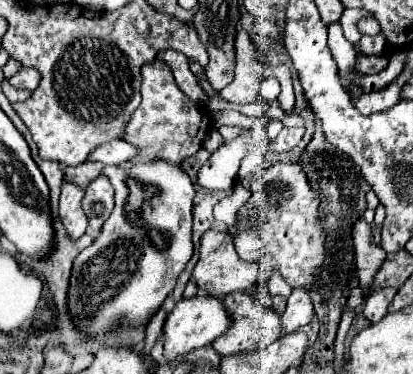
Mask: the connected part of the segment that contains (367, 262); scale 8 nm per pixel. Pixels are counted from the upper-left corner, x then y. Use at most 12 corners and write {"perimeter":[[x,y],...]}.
{"perimeter":[[357,218],[351,234],[365,296],[387,254],[371,224]]}

